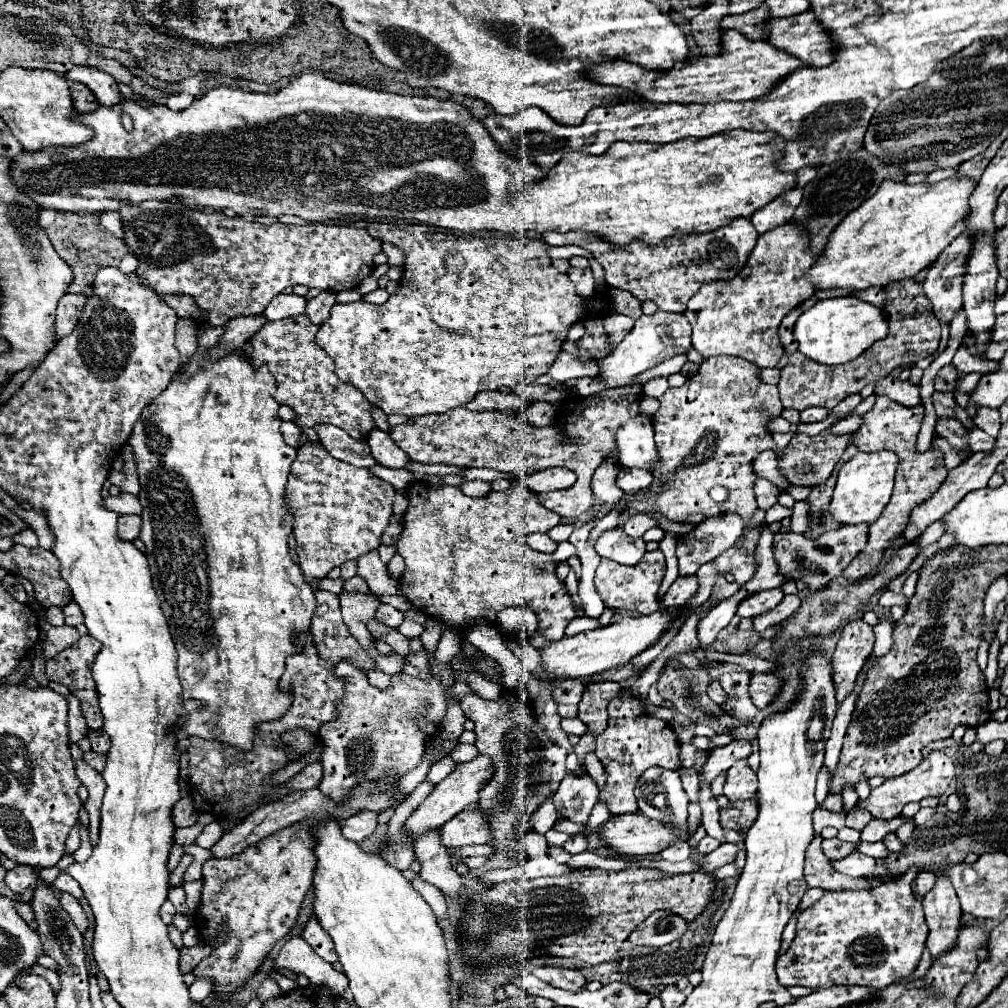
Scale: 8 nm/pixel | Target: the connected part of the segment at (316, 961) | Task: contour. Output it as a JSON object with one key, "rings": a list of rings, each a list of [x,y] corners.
{"rings":[[[292,936],[286,940],[286,944],[274,960],[274,968],[304,974],[310,980],[310,984],[330,988],[336,996],[340,996],[348,988],[344,974],[334,970],[332,964],[328,964],[326,960],[322,960],[300,936]]]}

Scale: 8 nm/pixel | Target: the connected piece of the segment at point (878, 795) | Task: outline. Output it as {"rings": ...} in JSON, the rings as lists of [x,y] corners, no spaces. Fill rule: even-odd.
{"rings":[[[932,750],[930,754],[926,754],[923,760],[910,772],[902,774],[902,776],[896,776],[896,778],[886,778],[884,784],[880,784],[878,788],[871,790],[870,796],[866,802],[858,802],[860,808],[866,808],[874,818],[884,818],[884,820],[890,820],[890,818],[896,818],[900,816],[902,808],[912,802],[912,800],[922,800],[926,796],[942,796],[948,788],[948,784],[952,782],[952,778],[955,778],[955,767],[940,750]]]}

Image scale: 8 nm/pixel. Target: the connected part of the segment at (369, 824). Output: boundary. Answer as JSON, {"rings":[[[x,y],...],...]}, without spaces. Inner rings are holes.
{"rings":[[[370,810],[358,812],[358,814],[340,822],[342,836],[348,840],[354,840],[354,842],[368,838],[376,830],[376,824],[378,824],[378,814],[370,812]]]}

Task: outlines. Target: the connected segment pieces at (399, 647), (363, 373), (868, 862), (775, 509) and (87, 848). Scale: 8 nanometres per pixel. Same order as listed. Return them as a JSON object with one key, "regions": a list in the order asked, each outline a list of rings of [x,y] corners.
{"regions":[[[[394,630],[382,637],[374,637],[374,644],[378,641],[384,641],[389,644],[395,652],[402,656],[407,656],[410,652],[410,641],[399,631]]],[[[370,222],[368,232],[374,238],[390,240],[392,244],[396,244],[404,250],[406,260],[404,260],[404,274],[400,280],[400,290],[398,290],[398,294],[390,296],[388,302],[382,306],[374,306],[374,304],[368,304],[362,300],[352,302],[352,304],[334,304],[334,308],[330,310],[330,318],[324,324],[320,324],[318,342],[322,342],[322,348],[334,360],[336,376],[342,382],[348,382],[354,388],[358,388],[368,398],[368,402],[382,408],[384,414],[422,416],[422,414],[446,412],[450,408],[458,408],[458,406],[470,402],[470,398],[474,398],[482,390],[498,390],[502,386],[516,388],[518,384],[532,384],[542,374],[546,374],[550,370],[552,362],[556,360],[556,354],[562,348],[562,342],[566,340],[566,334],[572,326],[572,322],[594,314],[592,302],[594,302],[596,294],[590,298],[580,298],[574,292],[574,284],[568,280],[568,276],[560,274],[552,268],[550,258],[546,254],[546,242],[542,242],[538,238],[494,238],[494,236],[490,236],[490,238],[482,240],[482,238],[474,238],[474,236],[454,236],[454,234],[434,232],[430,226],[422,226],[422,224],[392,224],[392,222]]],[[[852,852],[840,860],[830,860],[830,864],[836,872],[846,874],[846,876],[870,876],[876,860],[870,856],[864,856],[860,852]]],[[[774,504],[770,510],[766,510],[766,524],[770,524],[770,522],[780,522],[780,520],[784,520],[784,518],[788,518],[792,514],[792,510],[790,508],[784,508],[784,506],[780,506],[780,504]]],[[[80,825],[80,839],[79,848],[74,852],[74,859],[76,862],[82,863],[86,861],[92,854],[93,847],[90,844],[88,829]]]]}

